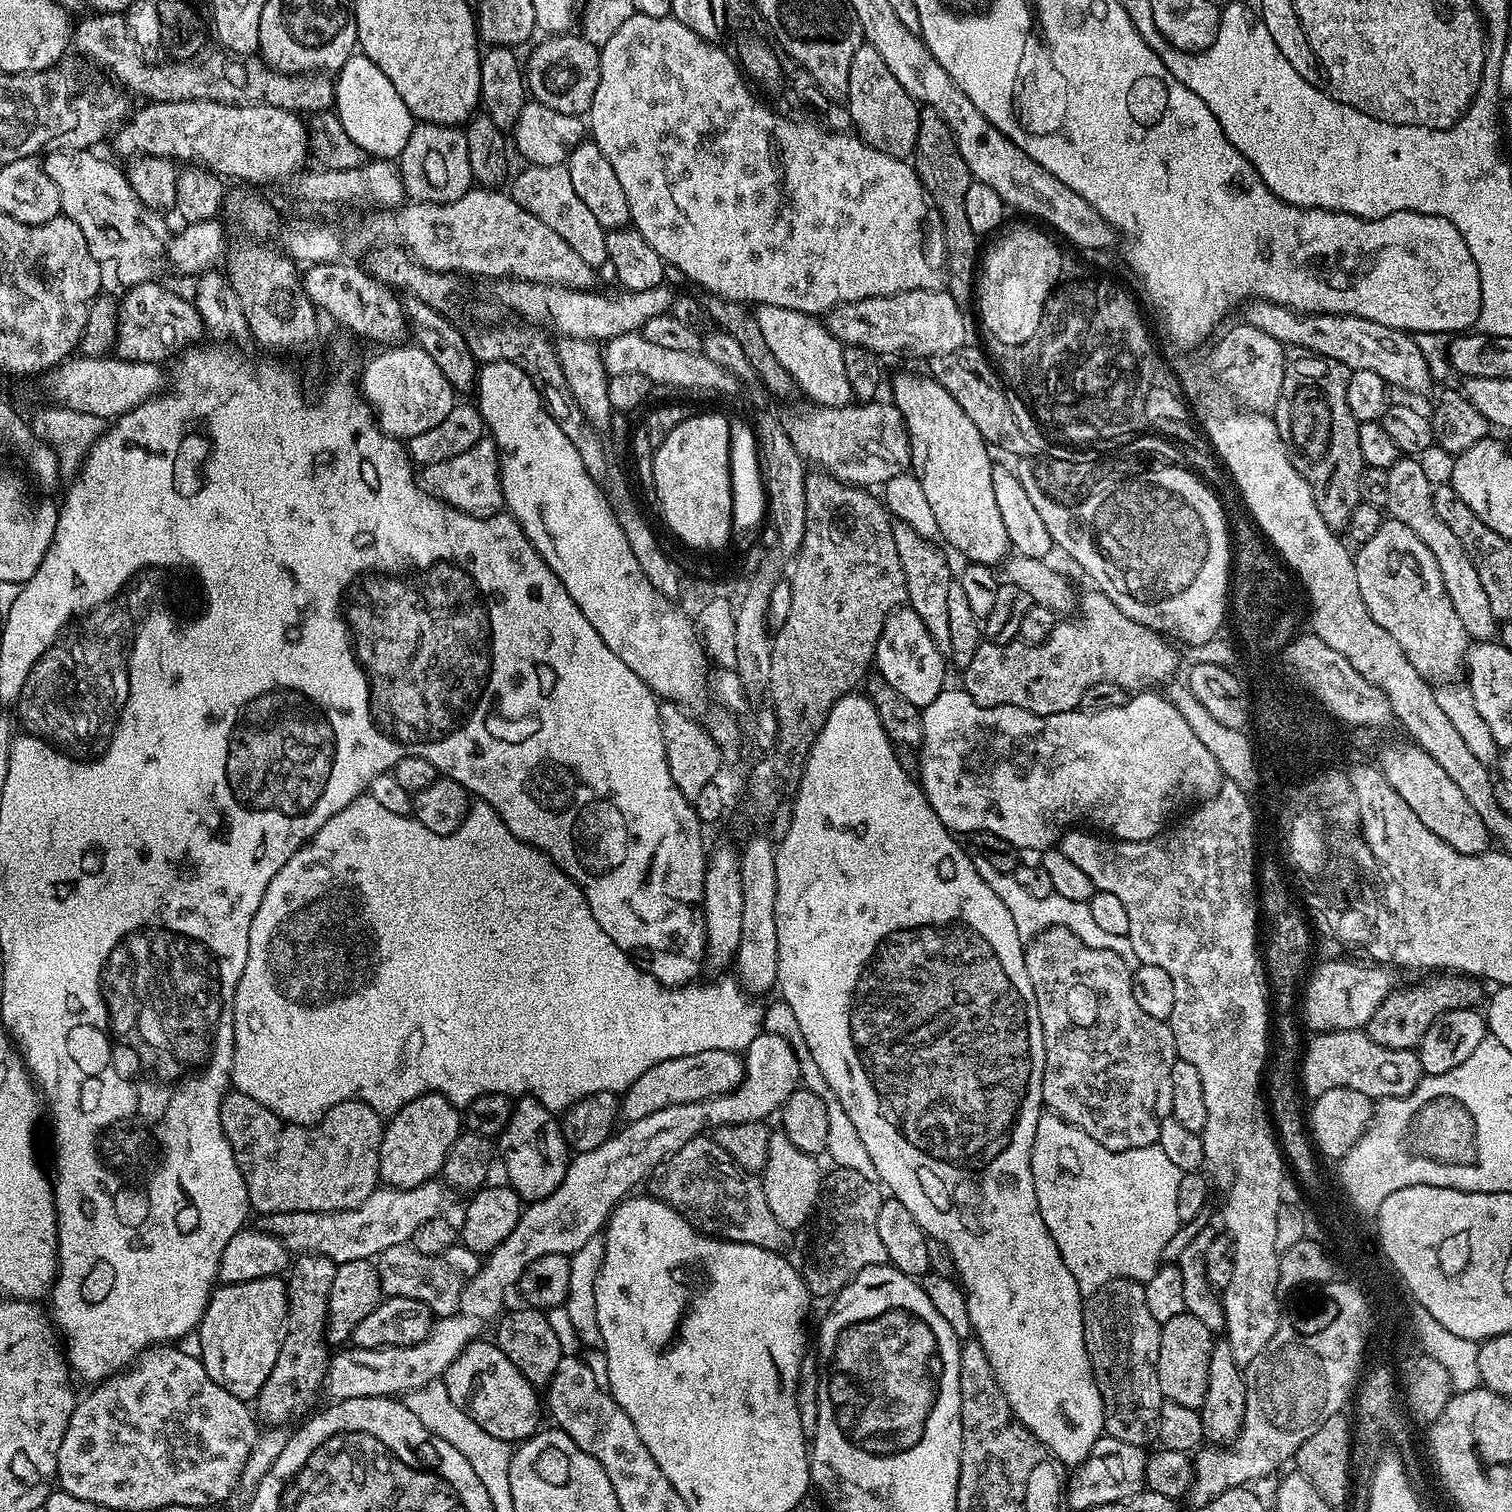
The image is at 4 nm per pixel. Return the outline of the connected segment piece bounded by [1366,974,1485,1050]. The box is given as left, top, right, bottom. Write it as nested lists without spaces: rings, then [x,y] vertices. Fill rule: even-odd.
[[[1452,974],[1447,978],[1449,980],[1440,980],[1437,984],[1424,984],[1421,988],[1397,987],[1392,995],[1387,996],[1382,1002],[1374,1018],[1370,1018],[1366,1029],[1368,1037],[1378,1042],[1378,1046],[1394,1050],[1415,1049],[1420,1043],[1422,1034],[1430,1030],[1430,1026],[1439,1016],[1459,1008],[1476,1008],[1479,1000],[1485,999],[1485,985],[1479,979],[1463,974]]]

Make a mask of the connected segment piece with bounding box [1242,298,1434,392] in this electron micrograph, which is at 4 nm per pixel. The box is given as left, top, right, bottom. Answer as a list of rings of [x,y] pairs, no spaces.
[[[1259,298],[1253,299],[1248,306],[1242,316],[1243,323],[1258,326],[1258,330],[1266,330],[1266,334],[1270,334],[1270,338],[1279,344],[1293,344],[1296,350],[1303,350],[1313,356],[1334,358],[1334,362],[1342,362],[1342,366],[1352,372],[1370,370],[1393,389],[1401,388],[1404,392],[1428,392],[1434,384],[1430,366],[1426,366],[1426,358],[1422,358],[1422,350],[1418,350],[1415,339],[1407,332],[1378,326],[1378,322],[1357,316],[1295,312],[1292,308]]]

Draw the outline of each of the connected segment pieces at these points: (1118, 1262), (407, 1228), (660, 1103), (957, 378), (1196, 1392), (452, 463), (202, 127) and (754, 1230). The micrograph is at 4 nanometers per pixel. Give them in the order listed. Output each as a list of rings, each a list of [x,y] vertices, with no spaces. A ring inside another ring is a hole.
[[[1045,1111],[1038,1118],[1038,1130],[1034,1134],[1030,1166],[1034,1174],[1034,1194],[1038,1194],[1038,1210],[1042,1214],[1042,1222],[1046,1222],[1046,1230],[1050,1234],[1050,1238],[1054,1238],[1054,1242],[1062,1254],[1062,1262],[1066,1262],[1070,1274],[1074,1274],[1074,1282],[1078,1282],[1078,1290],[1081,1296],[1085,1298],[1091,1296],[1092,1293],[1102,1286],[1106,1286],[1106,1282],[1111,1280],[1146,1282],[1150,1278],[1154,1278],[1157,1268],[1162,1263],[1160,1255],[1166,1246],[1166,1242],[1170,1242],[1170,1238],[1182,1225],[1177,1213],[1178,1184],[1182,1173],[1178,1170],[1178,1166],[1174,1166],[1174,1162],[1170,1162],[1170,1158],[1166,1158],[1166,1154],[1162,1154],[1160,1147],[1153,1146],[1111,1152],[1098,1142],[1094,1142],[1094,1138],[1086,1135],[1084,1130],[1078,1130],[1078,1126],[1066,1122],[1061,1116],[1054,1115],[1053,1112]]]
[[[436,1178],[413,1188],[377,1186],[370,1198],[366,1198],[366,1202],[357,1208],[337,1212],[268,1212],[262,1228],[271,1236],[278,1237],[292,1254],[322,1254],[337,1265],[372,1260],[380,1256],[382,1250],[390,1250],[390,1246],[409,1243],[418,1226],[422,1226],[428,1219],[443,1217],[448,1195],[449,1189]]]
[[[702,1050],[702,1054],[690,1054],[682,1058],[674,1058],[666,1062],[658,1062],[646,1074],[642,1074],[622,1096],[622,1116],[625,1121],[646,1118],[646,1114],[654,1114],[654,1110],[662,1110],[668,1104],[689,1104],[699,1100],[709,1100],[712,1096],[721,1096],[732,1092],[744,1080],[744,1062],[737,1053],[730,1050]]]
[[[965,346],[954,350],[950,354],[938,354],[927,361],[927,371],[933,380],[937,380],[966,410],[966,418],[978,426],[978,434],[993,449],[1001,448],[1004,452],[1009,452],[1012,458],[1027,456],[1029,444],[1025,443],[1023,436],[1020,436],[1020,428],[1013,422],[1011,413],[1008,412],[1009,405],[1005,403],[1003,388],[992,369],[992,361],[983,351],[981,353],[976,348]]]
[[[1185,1310],[1170,1322],[1160,1325],[1160,1345],[1158,1346],[1158,1366],[1156,1377],[1160,1383],[1160,1394],[1164,1400],[1178,1402],[1178,1406],[1190,1406],[1199,1410],[1206,1398],[1206,1382],[1210,1378],[1210,1354],[1214,1343],[1214,1333],[1194,1314]]]
[[[491,438],[478,441],[470,446],[470,450],[458,454],[458,458],[427,465],[423,472],[422,487],[425,492],[468,516],[494,516],[504,508],[504,495],[500,485],[500,451]]]
[[[209,99],[199,100],[197,103],[185,100],[161,104],[148,102],[143,106],[145,108],[137,107],[111,137],[110,144],[116,147],[120,156],[167,156],[169,160],[177,162],[195,162],[221,178],[236,180],[232,182],[247,182],[252,186],[272,184],[275,180],[287,181],[295,177],[305,167],[304,159],[308,160],[310,156],[305,121],[297,113],[287,112],[285,108],[275,108],[259,102],[226,104]]]
[[[707,1135],[696,1136],[686,1142],[682,1150],[663,1160],[648,1175],[646,1188],[705,1236],[715,1236],[718,1240],[735,1244],[762,1246],[762,1250],[778,1253],[783,1253],[788,1244],[789,1229],[784,1228],[771,1213],[763,1183],[753,1173],[740,1169],[736,1160]]]

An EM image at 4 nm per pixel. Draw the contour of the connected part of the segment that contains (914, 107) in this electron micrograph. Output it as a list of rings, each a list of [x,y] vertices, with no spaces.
[[[863,42],[854,50],[854,58],[850,62],[850,86],[846,107],[852,119],[852,128],[865,144],[874,150],[882,150],[882,154],[890,154],[908,158],[916,151],[918,126],[920,125],[920,108],[894,74],[890,74],[890,66],[882,62],[882,54],[874,50],[874,46]]]

